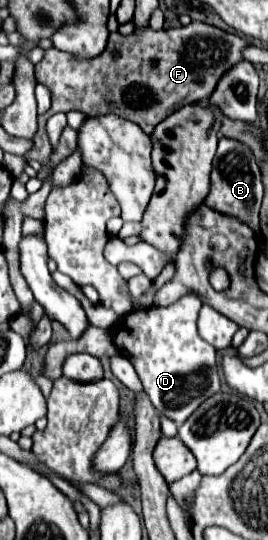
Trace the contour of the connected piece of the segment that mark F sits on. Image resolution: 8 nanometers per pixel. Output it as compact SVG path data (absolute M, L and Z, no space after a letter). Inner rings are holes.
M201 21L159 31L139 27L131 35L111 33L105 51L87 61L79 61L59 49L47 49L43 61L35 65L35 78L37 83L49 87L53 97L59 97L53 99L51 115L69 111L73 97L73 109L81 109L83 115L115 113L123 119L133 119L145 133L151 133L177 107L211 97L219 79L231 67L245 61L241 51L249 45L249 39Z

